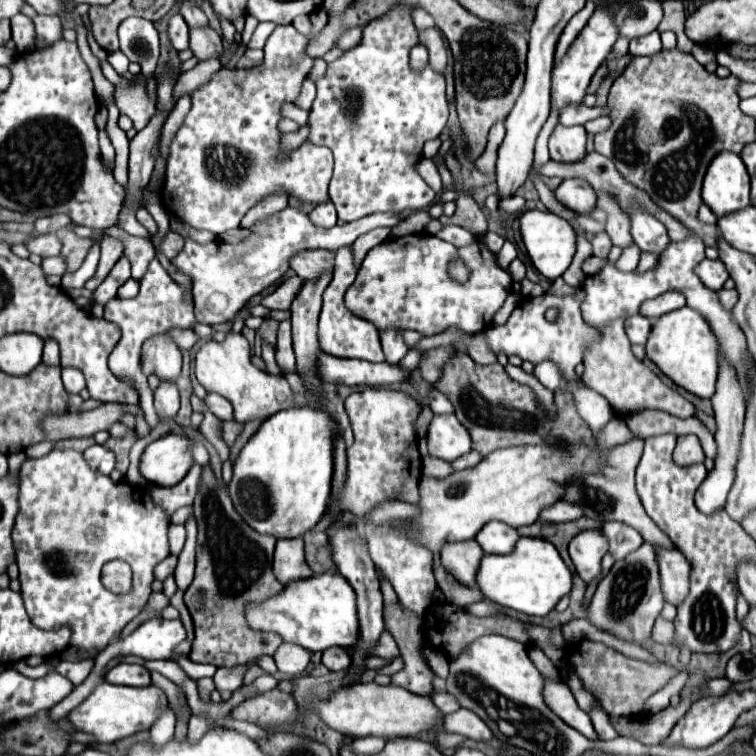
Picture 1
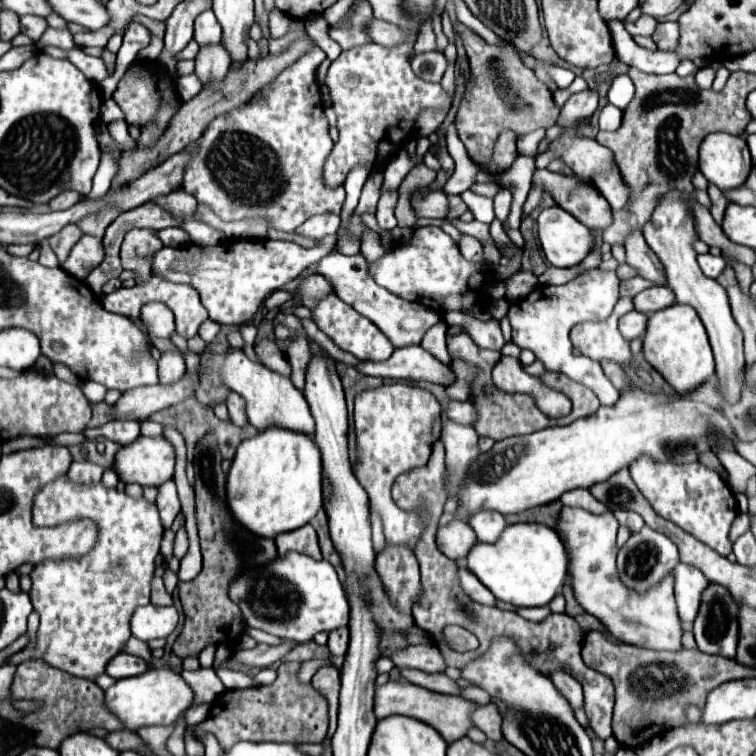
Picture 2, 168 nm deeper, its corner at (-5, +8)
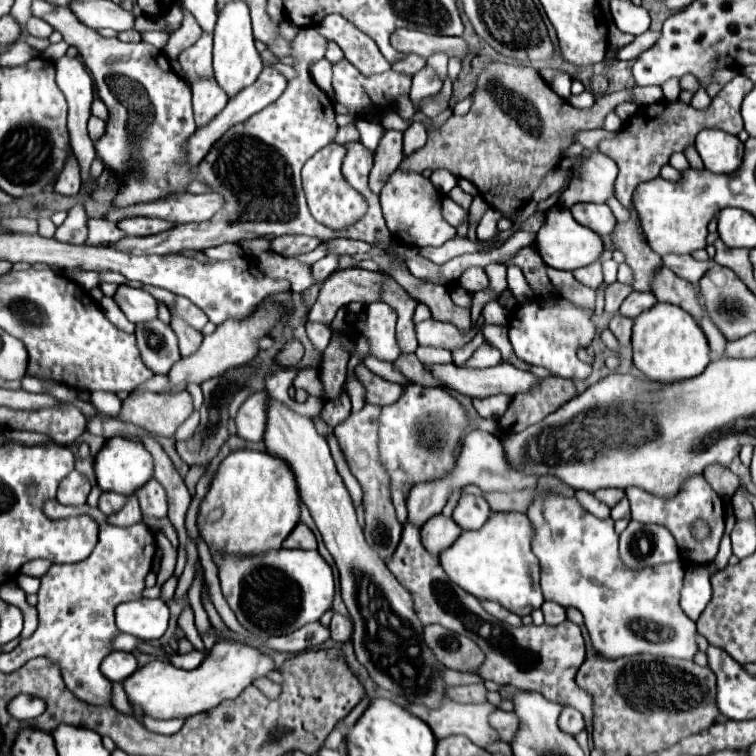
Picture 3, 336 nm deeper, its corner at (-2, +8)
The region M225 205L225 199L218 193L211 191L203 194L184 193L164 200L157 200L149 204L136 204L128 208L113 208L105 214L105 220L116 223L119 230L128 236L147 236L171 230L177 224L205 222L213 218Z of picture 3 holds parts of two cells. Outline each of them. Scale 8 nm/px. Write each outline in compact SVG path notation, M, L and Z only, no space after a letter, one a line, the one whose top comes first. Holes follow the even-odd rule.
M211 191L203 194L184 193L149 204L136 204L128 208L113 208L105 214L105 220L117 223L132 216L149 216L169 223L185 224L205 222L213 218L225 205L225 199Z
M132 216L128 219L119 220L116 226L128 236L147 236L171 230L177 226L177 223L169 223L169 221L149 216Z

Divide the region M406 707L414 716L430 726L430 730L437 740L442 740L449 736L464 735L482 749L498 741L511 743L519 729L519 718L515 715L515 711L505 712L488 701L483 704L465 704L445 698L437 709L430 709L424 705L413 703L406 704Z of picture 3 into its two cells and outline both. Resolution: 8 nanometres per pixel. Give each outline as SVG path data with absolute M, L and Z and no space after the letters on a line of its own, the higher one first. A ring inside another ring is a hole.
M445 698L437 709L430 709L424 705L413 703L406 704L406 707L414 716L430 726L430 730L437 740L442 740L449 736L464 735L482 749L499 741L499 734L495 732L495 728L491 728L489 722L491 713L494 713L498 708L488 701L483 704L465 704Z
M498 708L491 713L489 722L491 728L495 728L495 732L499 734L499 741L507 743L511 743L519 729L519 718L515 715L515 711L505 712Z

